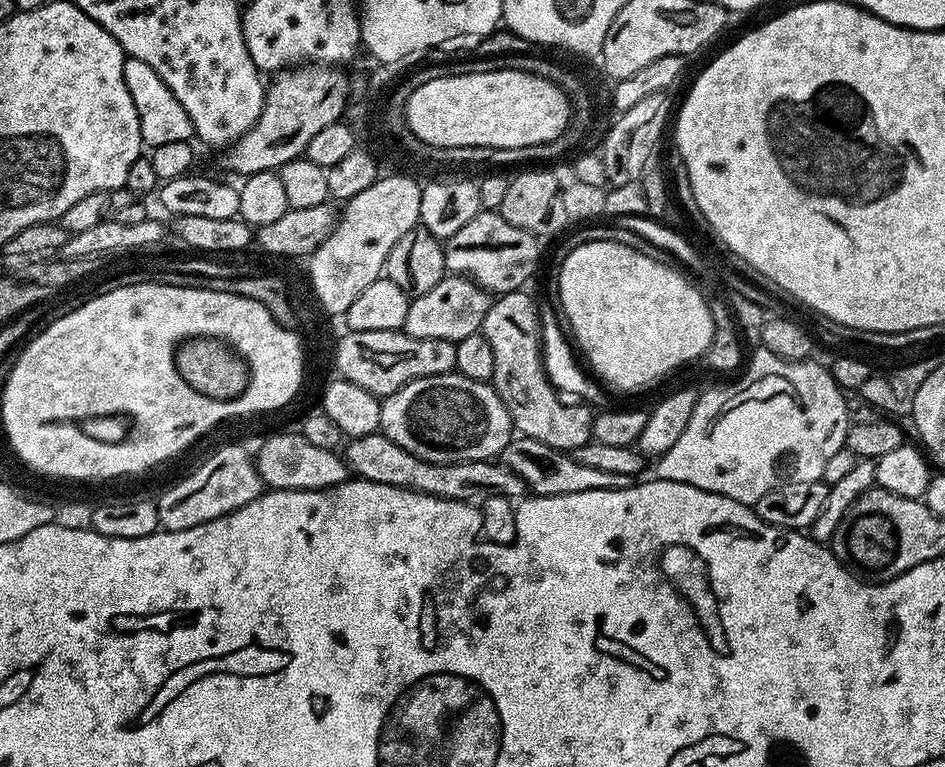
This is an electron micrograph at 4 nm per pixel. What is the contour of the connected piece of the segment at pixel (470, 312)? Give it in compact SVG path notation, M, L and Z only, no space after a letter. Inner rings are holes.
M445 274L434 290L426 290L426 294L415 297L409 303L402 330L414 338L442 338L453 342L470 338L470 334L480 332L489 303L489 293L467 276Z

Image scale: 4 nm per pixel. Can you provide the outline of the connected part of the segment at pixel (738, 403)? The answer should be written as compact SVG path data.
M763 346L757 347L757 352L747 361L743 369L744 377L736 380L733 384L728 384L725 388L708 388L696 397L696 409L694 414L690 414L690 422L686 422L686 430L682 430L678 442L670 446L666 455L659 457L655 461L655 479L669 480L670 482L686 482L690 486L698 486L698 490L710 490L714 494L722 494L726 498L734 498L734 502L742 502L749 506L759 505L764 494L769 494L776 487L786 486L787 483L814 482L821 479L826 470L826 462L833 454L838 454L838 450L844 447L844 439L848 433L848 415L846 414L846 396L836 379L832 377L831 371L820 364L815 364L815 359L804 360L784 360L768 352Z

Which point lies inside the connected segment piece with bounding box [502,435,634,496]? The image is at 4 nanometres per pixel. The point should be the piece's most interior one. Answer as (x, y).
(547, 471)

